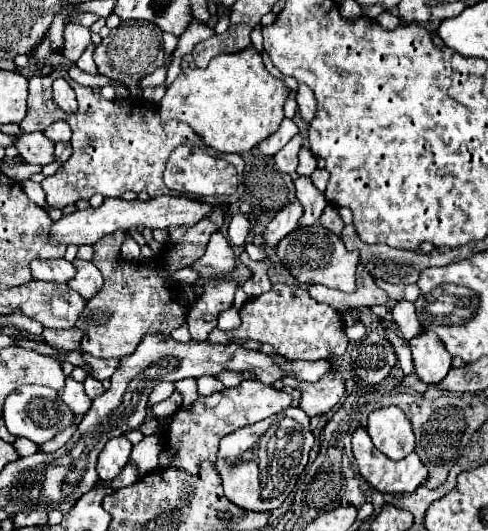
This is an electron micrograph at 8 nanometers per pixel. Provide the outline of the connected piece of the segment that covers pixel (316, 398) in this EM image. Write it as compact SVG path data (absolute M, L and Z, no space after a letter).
M338 372L326 374L316 384L302 382L302 380L292 378L292 376L284 376L282 382L290 388L300 390L300 394L302 394L300 408L308 416L318 416L318 414L330 412L338 404L338 400L344 396L344 380L338 376Z

